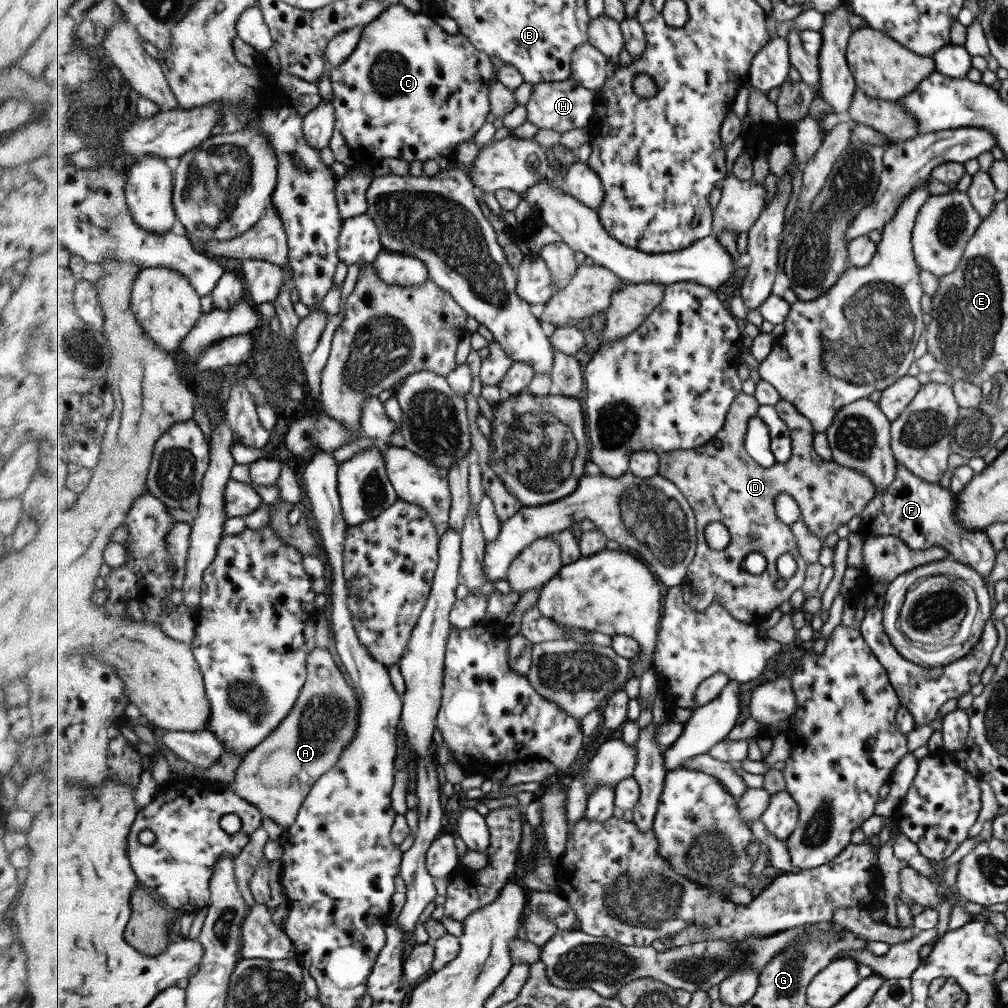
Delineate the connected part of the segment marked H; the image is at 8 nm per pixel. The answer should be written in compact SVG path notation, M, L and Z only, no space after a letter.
M574 79L559 83L539 83L533 86L530 101L525 105L528 111L528 121L538 128L551 128L557 132L567 132L577 128L585 128L590 123L595 111L596 92L581 86Z

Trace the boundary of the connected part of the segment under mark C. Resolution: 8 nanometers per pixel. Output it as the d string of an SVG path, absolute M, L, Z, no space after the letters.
M401 3L387 7L373 22L366 25L361 42L355 53L339 68L331 69L330 81L334 97L331 103L336 109L336 129L345 138L349 148L358 148L369 155L369 160L378 161L383 158L398 158L408 163L413 160L425 162L429 159L445 161L441 152L449 148L457 147L465 141L471 140L481 126L487 122L487 116L491 113L491 90L494 84L499 82L498 68L495 68L495 58L489 57L485 52L477 49L467 36L462 33L456 35L447 34L439 24L435 23L433 17L426 12L411 12L407 6Z

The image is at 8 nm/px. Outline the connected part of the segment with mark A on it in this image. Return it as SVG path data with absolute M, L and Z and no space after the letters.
M316 648L307 658L307 680L294 710L267 739L249 751L232 781L235 794L257 806L284 830L298 818L299 811L314 784L337 766L343 751L356 735L360 702L345 674L339 670L333 654Z

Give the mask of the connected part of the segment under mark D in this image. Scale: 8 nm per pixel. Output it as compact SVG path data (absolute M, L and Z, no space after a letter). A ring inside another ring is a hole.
M740 392L735 402L731 405L730 411L726 416L726 425L719 434L697 448L663 453L660 455L659 472L661 476L672 480L681 489L685 498L691 503L691 508L695 512L695 517L697 517L698 549L696 550L695 560L689 565L686 580L681 585L684 599L697 612L704 612L713 603L721 601L737 620L742 620L752 626L758 626L770 617L776 616L777 608L783 602L791 600L791 596L797 590L801 591L807 576L809 564L803 559L803 555L799 553L797 537L793 535L793 531L785 522L779 520L777 514L778 495L782 492L787 492L793 496L799 507L804 510L803 520L807 524L807 528L821 542L828 535L831 535L831 532L835 532L841 525L845 525L849 519L861 513L866 504L876 495L874 485L871 484L869 478L858 470L841 466L835 461L821 460L819 456L815 456L815 448L813 448L814 425L788 400L781 400L775 404L775 410L777 410L777 414L780 414L780 417L791 430L791 458L784 463L777 462L777 464L769 468L759 464L750 455L746 447L746 438L751 419L758 416L759 409L760 404L754 394L749 395L745 394L745 392ZM713 522L725 524L731 534L731 543L725 550L713 550L707 543L706 529ZM751 552L760 553L766 559L766 570L759 575L749 574L749 572L745 572L743 567L743 560ZM788 553L795 557L799 570L797 570L797 574L793 576L793 579L786 580L786 586L779 590L777 588L777 580L781 579L781 574L777 570L777 561L783 554Z

